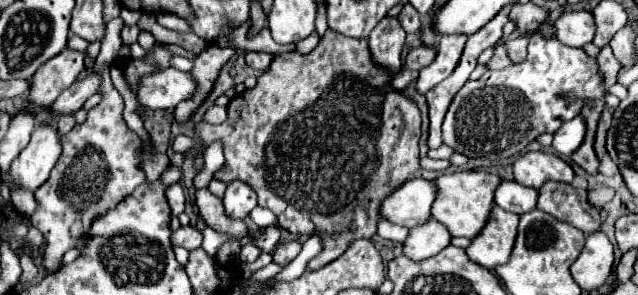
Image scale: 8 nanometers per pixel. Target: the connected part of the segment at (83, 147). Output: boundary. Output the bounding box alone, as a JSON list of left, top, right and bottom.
[30,17,146,273]

